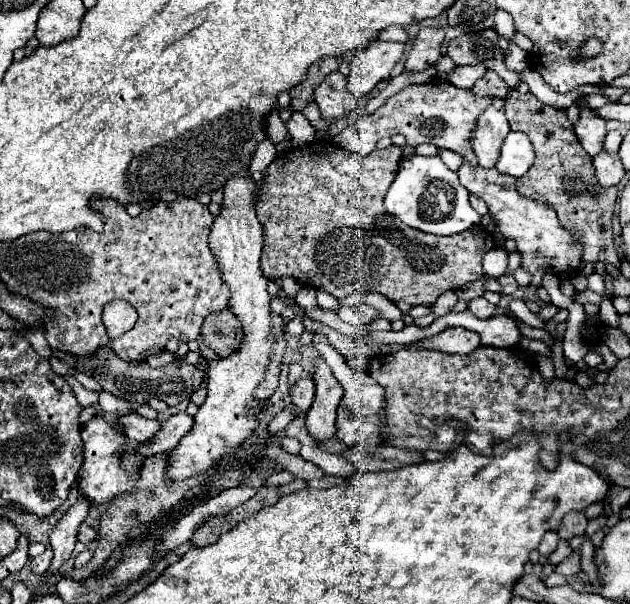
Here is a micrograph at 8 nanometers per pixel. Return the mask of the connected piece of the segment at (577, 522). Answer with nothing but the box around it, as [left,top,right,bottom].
[559,512,587,542]

